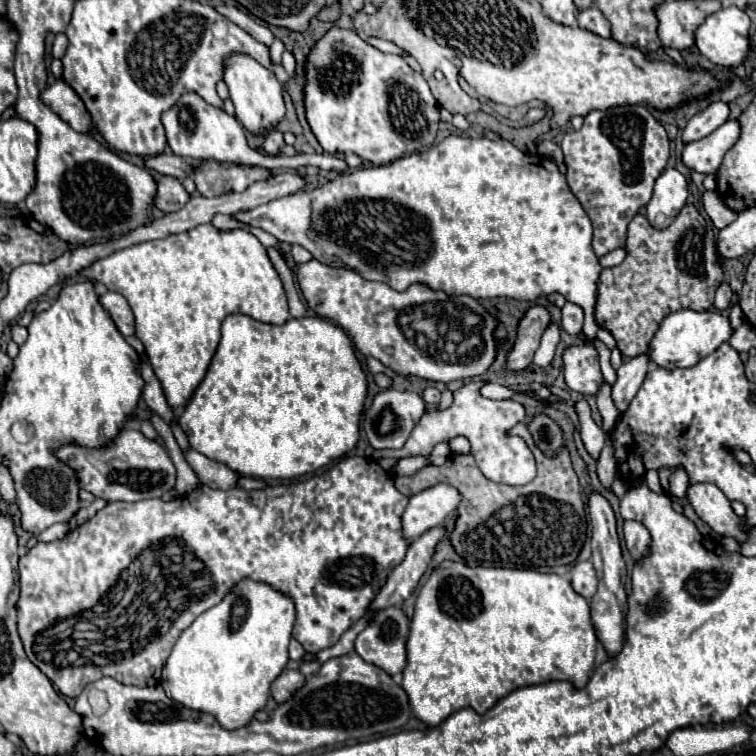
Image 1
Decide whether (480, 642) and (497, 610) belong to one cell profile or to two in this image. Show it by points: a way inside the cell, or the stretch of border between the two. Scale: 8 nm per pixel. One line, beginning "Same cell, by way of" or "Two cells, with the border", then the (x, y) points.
Same cell, by way of (493, 631)

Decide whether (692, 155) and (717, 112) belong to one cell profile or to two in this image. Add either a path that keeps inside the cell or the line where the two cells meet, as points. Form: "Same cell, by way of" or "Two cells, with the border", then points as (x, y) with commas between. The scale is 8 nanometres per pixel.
Two cells, with the border (686, 145), (692, 143), (692, 141), (699, 141), (707, 137), (718, 127), (724, 125), (727, 120), (731, 119)

